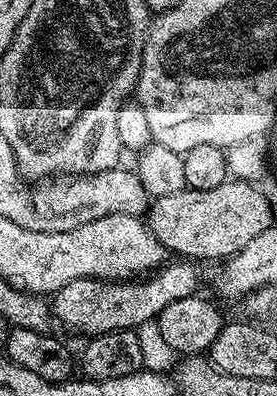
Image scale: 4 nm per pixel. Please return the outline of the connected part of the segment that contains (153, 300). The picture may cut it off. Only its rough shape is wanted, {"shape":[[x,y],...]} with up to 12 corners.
{"shape":[[196,261],[120,283],[75,279],[54,318],[97,337],[136,330],[200,290]]}

